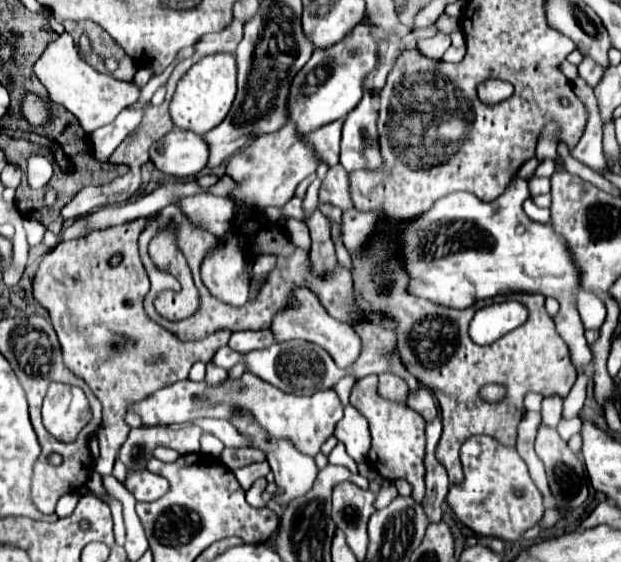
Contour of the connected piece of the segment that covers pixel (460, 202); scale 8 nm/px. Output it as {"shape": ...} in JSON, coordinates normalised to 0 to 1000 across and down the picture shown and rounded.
{"shape":[[[828,315],[812,347],[805,347],[799,358],[783,361],[767,347],[738,340],[702,358],[699,368],[670,397],[657,397],[654,411],[647,411],[647,425],[657,425],[657,443],[647,447],[654,447],[651,464],[654,479],[660,482],[660,521],[731,550],[750,550],[760,546],[770,532],[792,532],[795,525],[815,521],[873,521],[876,528],[892,528],[902,539],[902,560],[892,568],[895,585],[918,621],[918,639],[928,660],[937,660],[953,646],[953,625],[947,617],[937,568],[928,550],[928,521],[934,514],[937,486],[924,468],[915,432],[892,415],[892,404],[882,397],[863,397],[844,379],[841,351],[853,351],[850,326],[847,319]]]}

